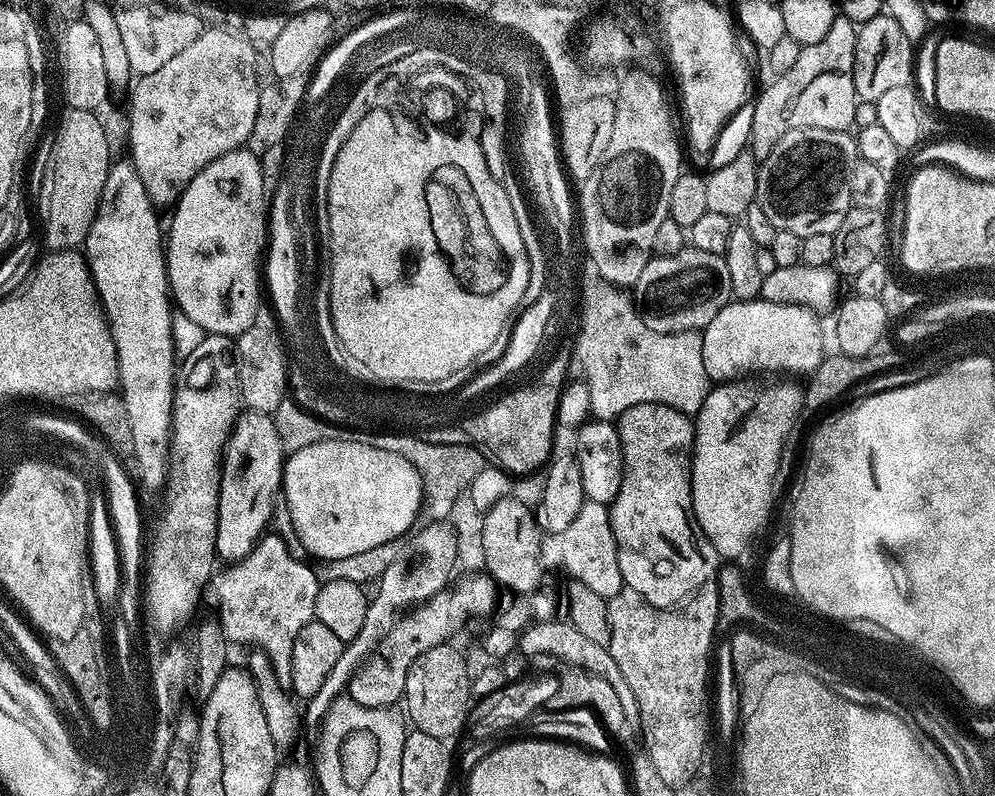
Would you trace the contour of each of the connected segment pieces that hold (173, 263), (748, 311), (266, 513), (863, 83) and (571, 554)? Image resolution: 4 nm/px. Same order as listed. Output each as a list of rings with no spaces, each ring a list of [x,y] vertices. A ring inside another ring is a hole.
[[[247,147],[235,148],[233,152],[222,154],[216,160],[205,166],[180,193],[175,201],[172,212],[172,225],[166,228],[166,263],[168,265],[168,287],[175,307],[186,318],[192,319],[198,326],[204,328],[205,333],[217,336],[238,337],[258,320],[256,311],[260,308],[260,290],[262,294],[262,257],[269,243],[269,211],[270,200],[264,197],[264,172],[260,169],[261,157],[248,151]]]
[[[755,300],[729,302],[712,321],[702,329],[702,362],[706,362],[706,374],[712,382],[732,382],[744,378],[747,372],[804,372],[810,374],[824,361],[824,332],[820,329],[821,317],[811,308],[801,304],[779,304]]]
[[[241,411],[224,443],[224,455],[220,461],[216,554],[221,561],[247,559],[261,536],[265,535],[267,528],[264,527],[272,520],[272,511],[282,492],[285,464],[272,464],[272,468],[268,468],[268,452],[285,452],[273,417],[266,412]],[[236,472],[244,472],[244,476],[256,472],[256,480],[244,480],[244,476],[236,476]]]
[[[881,14],[870,18],[865,24],[859,25],[856,33],[856,49],[854,50],[854,90],[860,100],[871,100],[875,102],[886,94],[886,90],[891,90],[894,86],[906,86],[912,84],[914,80],[914,46],[902,34],[902,29],[898,27],[898,22],[886,14]]]
[[[585,499],[582,510],[578,510],[578,518],[566,526],[562,533],[564,540],[564,564],[568,567],[569,577],[582,582],[594,590],[594,594],[605,598],[618,594],[625,588],[622,570],[618,566],[618,550],[612,533],[610,508],[607,504],[599,504]]]

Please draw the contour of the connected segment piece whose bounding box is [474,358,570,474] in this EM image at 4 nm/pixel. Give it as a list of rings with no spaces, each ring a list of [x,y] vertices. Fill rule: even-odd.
[[[566,358],[556,360],[556,364],[544,372],[544,380],[540,380],[536,388],[528,388],[528,392],[524,392],[513,387],[509,392],[505,391],[502,402],[474,426],[478,438],[483,438],[484,444],[488,444],[491,459],[505,472],[539,473],[553,455],[552,431],[556,428],[556,411],[562,407],[564,385],[569,379],[568,367],[570,361]]]

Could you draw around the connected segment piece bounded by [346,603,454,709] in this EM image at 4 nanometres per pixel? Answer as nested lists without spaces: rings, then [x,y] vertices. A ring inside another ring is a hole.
[[[430,603],[415,607],[404,616],[396,628],[382,638],[376,651],[353,674],[347,686],[347,695],[352,697],[355,704],[367,708],[391,709],[396,706],[392,704],[399,705],[404,695],[406,674],[414,658],[418,658],[434,646],[445,643],[453,632],[449,623],[443,619],[443,613],[435,611]]]

